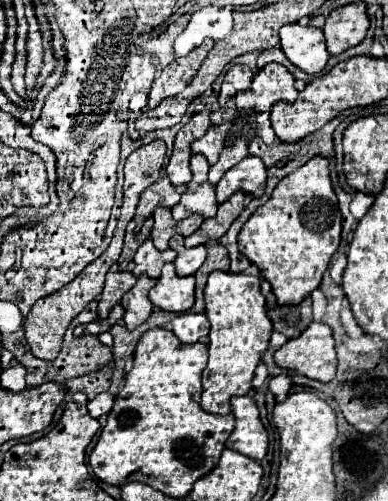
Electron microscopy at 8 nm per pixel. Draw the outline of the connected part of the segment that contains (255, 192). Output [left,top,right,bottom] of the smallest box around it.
[217,155,267,203]

